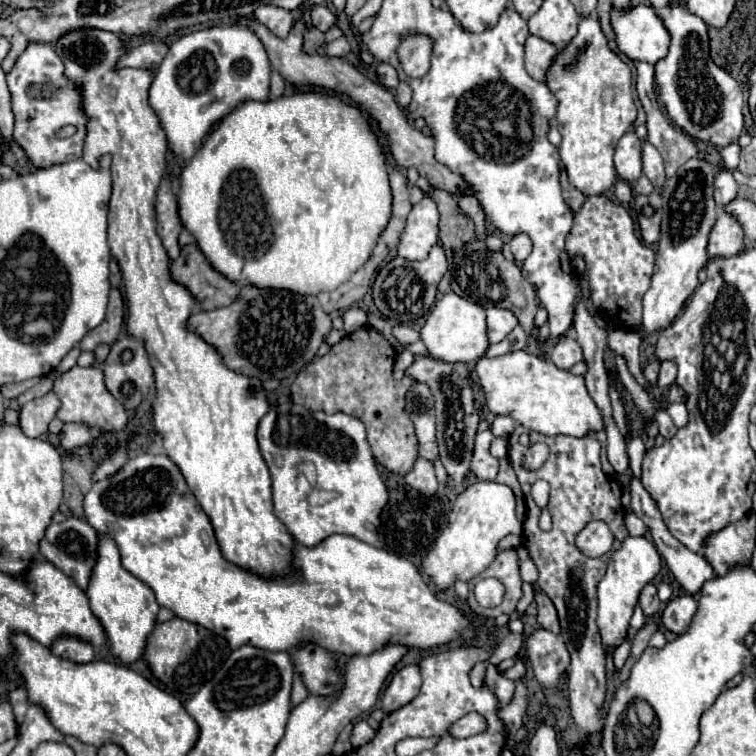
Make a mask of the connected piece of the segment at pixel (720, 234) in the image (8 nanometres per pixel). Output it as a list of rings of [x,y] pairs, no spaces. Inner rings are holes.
[[[719,210],[715,226],[709,232],[709,246],[707,252],[711,258],[715,256],[733,256],[745,246],[745,236],[741,226],[731,214]]]

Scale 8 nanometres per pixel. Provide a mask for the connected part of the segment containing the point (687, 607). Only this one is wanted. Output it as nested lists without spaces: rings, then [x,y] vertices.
[[[677,596],[667,602],[667,608],[661,614],[663,626],[675,634],[683,634],[685,626],[689,626],[693,614],[697,610],[697,602],[693,596]]]

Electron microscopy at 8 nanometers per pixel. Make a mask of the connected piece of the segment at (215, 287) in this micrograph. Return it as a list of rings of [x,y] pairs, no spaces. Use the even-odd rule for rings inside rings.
[[[189,244],[181,250],[181,256],[171,262],[169,272],[177,284],[185,286],[191,296],[203,304],[203,310],[229,306],[239,294],[239,286],[215,272],[195,244]]]

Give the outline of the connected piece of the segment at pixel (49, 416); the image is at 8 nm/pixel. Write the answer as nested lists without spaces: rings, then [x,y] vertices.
[[[53,392],[35,398],[33,402],[27,402],[19,412],[19,428],[23,430],[25,436],[39,438],[41,434],[47,432],[47,426],[55,418],[59,406],[61,402]]]

